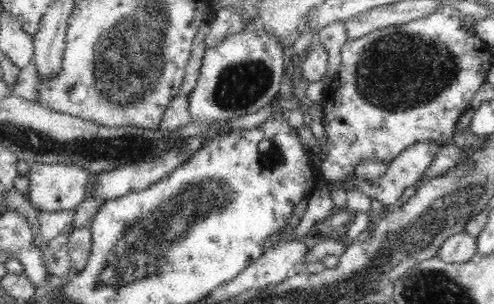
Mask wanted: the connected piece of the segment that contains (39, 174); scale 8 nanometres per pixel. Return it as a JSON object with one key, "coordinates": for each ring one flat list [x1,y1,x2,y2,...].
{"coordinates":[[34,162,27,174,29,202,39,211,74,210,84,201,89,175,77,163]]}

